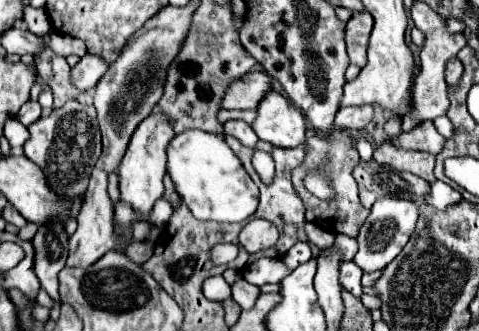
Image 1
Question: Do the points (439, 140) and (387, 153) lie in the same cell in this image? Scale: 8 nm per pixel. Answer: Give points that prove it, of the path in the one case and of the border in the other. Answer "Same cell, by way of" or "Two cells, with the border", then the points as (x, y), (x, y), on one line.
Two cells, with the border (390, 140), (392, 144), (395, 144), (397, 147), (400, 148), (405, 148), (408, 150), (426, 151), (430, 154), (436, 155)

